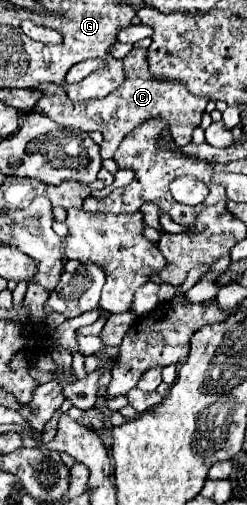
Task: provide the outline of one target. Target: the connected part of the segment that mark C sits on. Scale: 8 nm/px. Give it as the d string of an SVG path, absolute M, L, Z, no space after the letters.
M133 50L125 60L129 60L129 78L125 78L119 88L115 88L107 98L87 100L87 102L71 102L63 96L61 88L55 84L41 84L41 98L35 104L35 110L49 116L53 122L65 128L77 128L83 132L99 131L104 140L100 145L100 156L103 160L113 158L115 150L123 138L139 126L147 118L165 118L171 124L171 134L179 146L191 142L193 130L201 124L201 116L207 106L207 96L191 94L183 84L175 80L157 80L151 76L147 66L147 50Z

